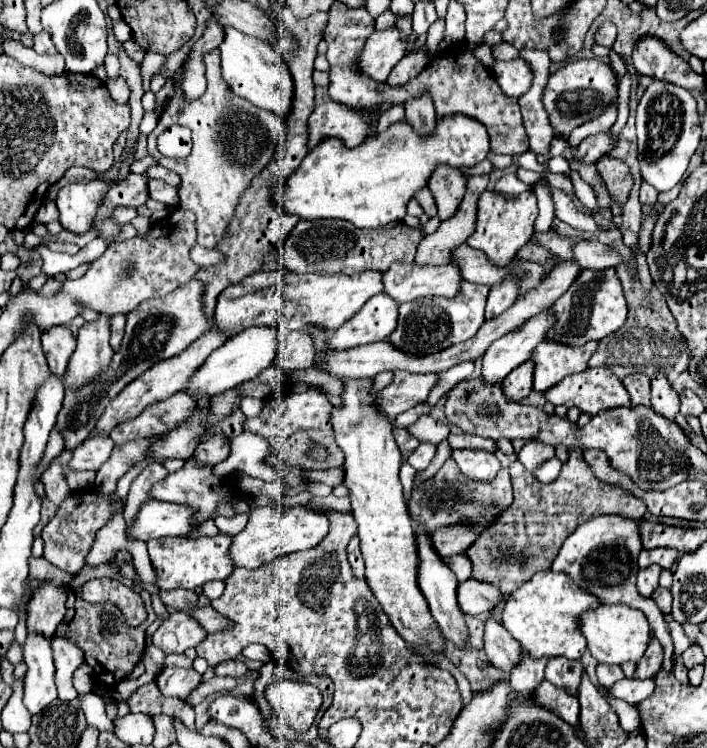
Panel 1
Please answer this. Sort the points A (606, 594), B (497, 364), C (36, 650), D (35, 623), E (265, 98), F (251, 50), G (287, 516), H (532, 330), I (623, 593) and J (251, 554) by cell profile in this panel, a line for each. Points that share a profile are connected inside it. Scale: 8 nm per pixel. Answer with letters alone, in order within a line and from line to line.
A I
B H
C
D
E F
G J

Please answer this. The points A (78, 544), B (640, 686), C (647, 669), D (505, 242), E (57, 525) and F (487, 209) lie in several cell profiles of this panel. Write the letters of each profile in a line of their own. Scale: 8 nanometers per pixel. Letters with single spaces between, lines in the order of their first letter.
A E
B
C
D F

